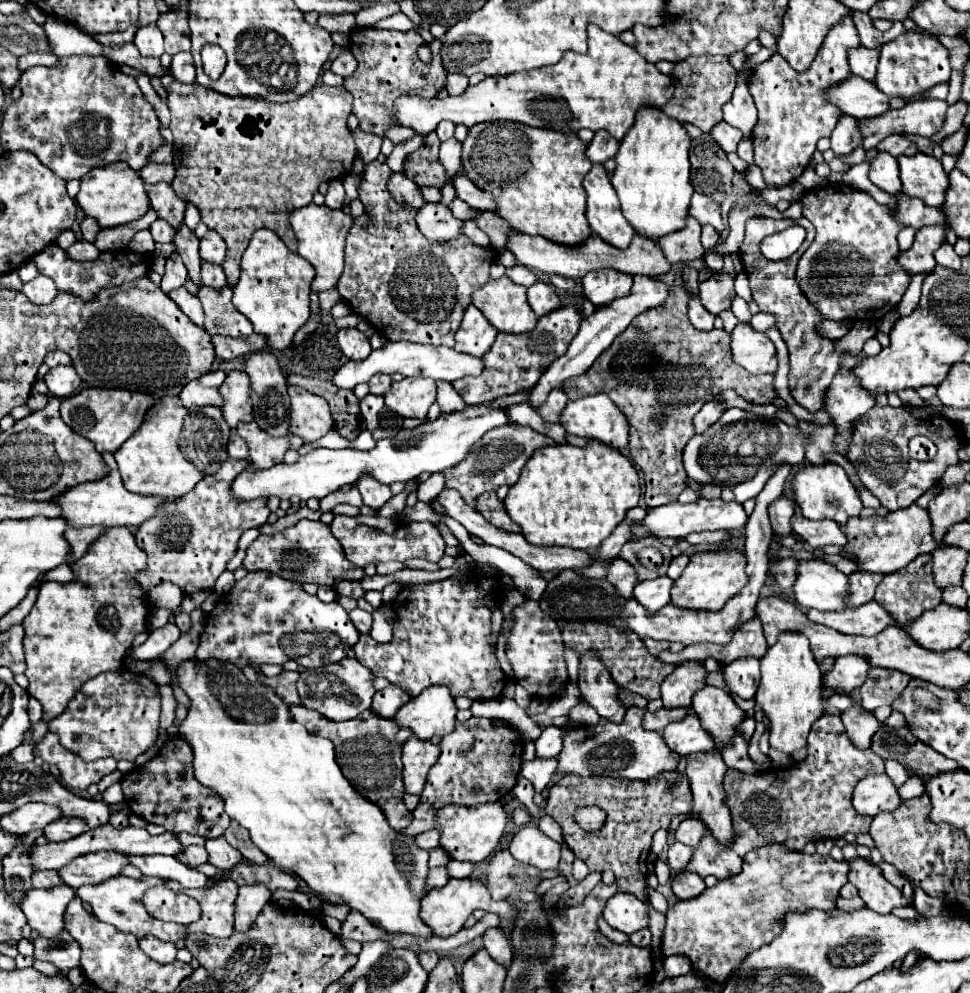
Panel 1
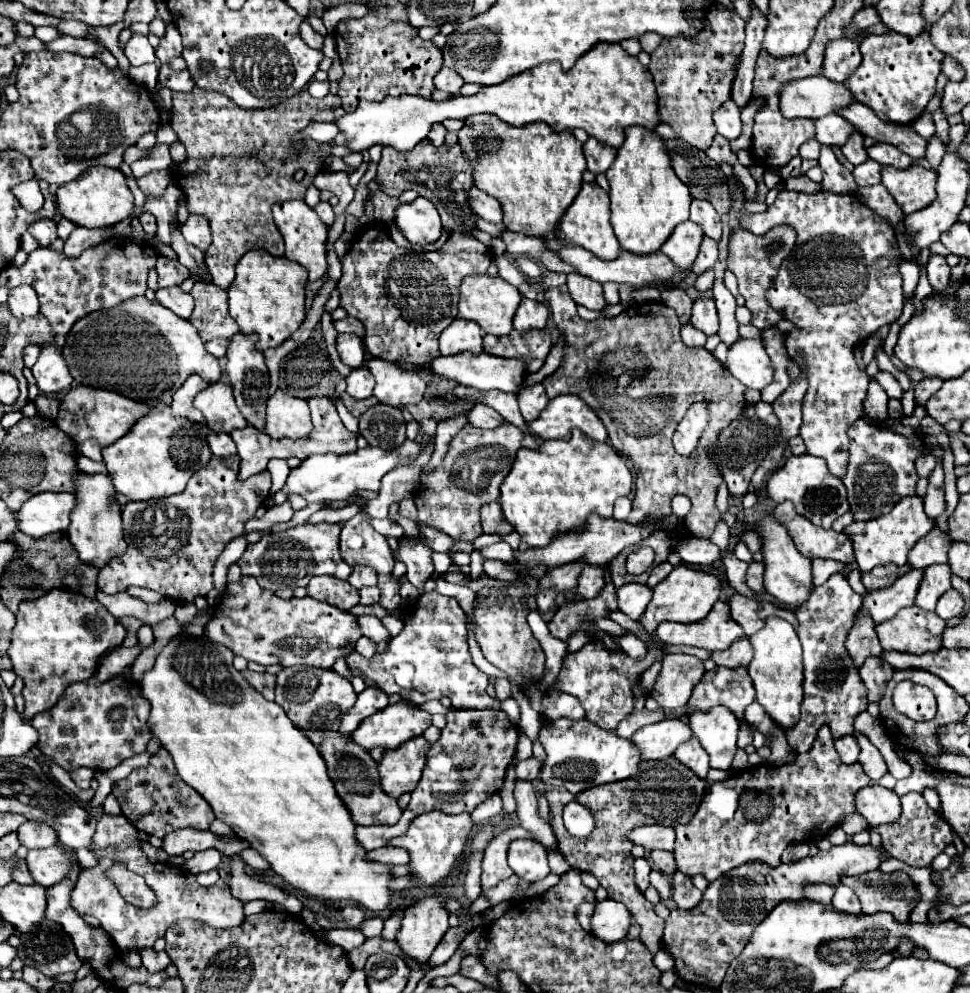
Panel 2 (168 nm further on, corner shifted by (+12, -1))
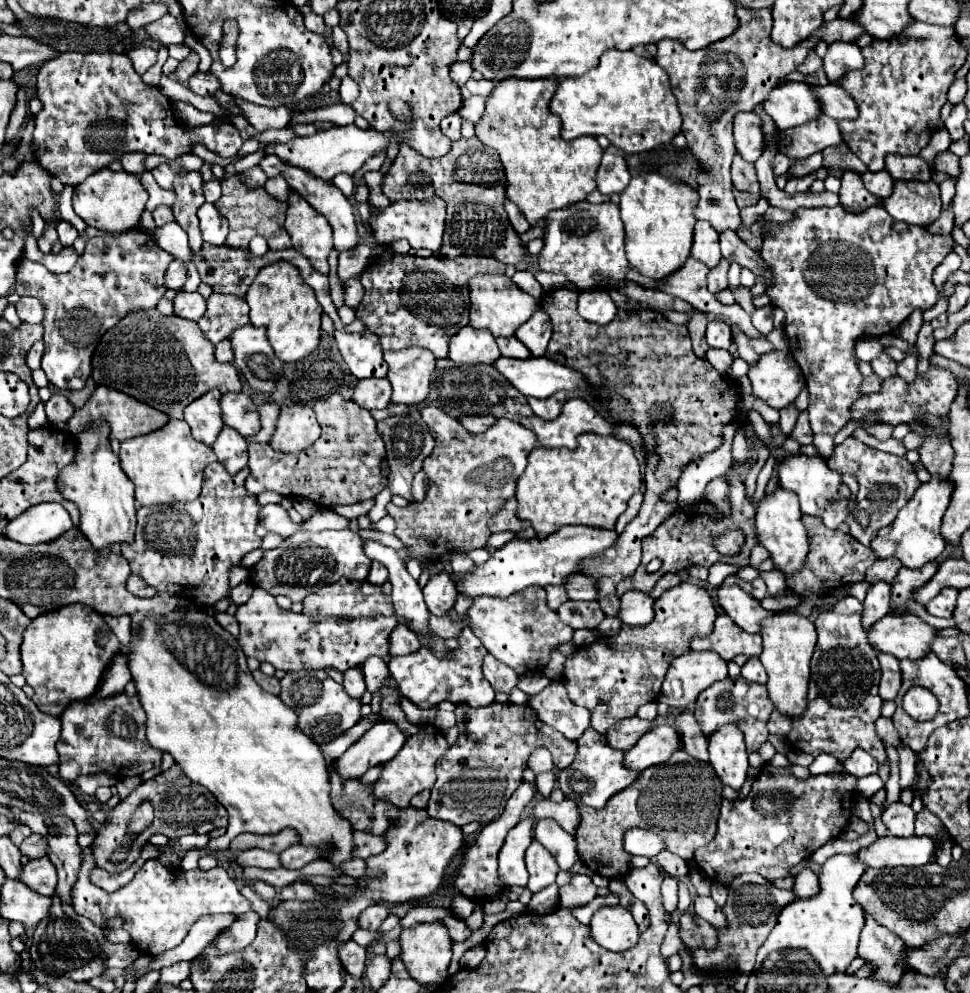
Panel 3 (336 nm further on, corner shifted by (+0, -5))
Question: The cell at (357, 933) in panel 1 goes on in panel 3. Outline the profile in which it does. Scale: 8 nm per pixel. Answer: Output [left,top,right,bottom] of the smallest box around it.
[359,904,389,930]

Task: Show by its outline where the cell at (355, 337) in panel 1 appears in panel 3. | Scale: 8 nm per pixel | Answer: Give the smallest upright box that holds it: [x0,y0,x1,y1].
[333,330,387,380]

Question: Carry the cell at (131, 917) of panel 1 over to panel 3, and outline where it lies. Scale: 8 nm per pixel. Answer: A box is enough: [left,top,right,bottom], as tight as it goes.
[71,854,251,954]

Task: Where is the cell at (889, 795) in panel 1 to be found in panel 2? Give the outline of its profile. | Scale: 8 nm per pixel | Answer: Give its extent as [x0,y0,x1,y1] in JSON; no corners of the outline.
[855,782,901,826]

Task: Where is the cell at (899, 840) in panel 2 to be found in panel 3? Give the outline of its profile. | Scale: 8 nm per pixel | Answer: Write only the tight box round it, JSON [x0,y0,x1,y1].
[915,808,943,844]

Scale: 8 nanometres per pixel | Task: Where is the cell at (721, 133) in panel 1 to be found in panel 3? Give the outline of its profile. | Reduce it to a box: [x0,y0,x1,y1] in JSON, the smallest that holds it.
[731,154,759,194]

